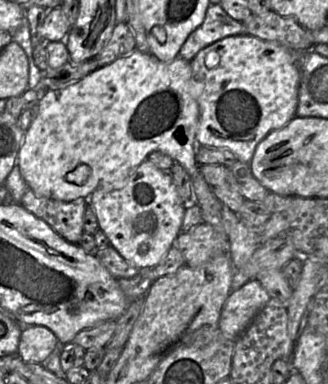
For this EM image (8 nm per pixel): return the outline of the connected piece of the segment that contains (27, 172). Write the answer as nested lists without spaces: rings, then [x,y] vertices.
[[[136,49],[130,54],[99,67],[88,75],[47,90],[38,102],[38,112],[28,129],[17,157],[17,165],[28,188],[34,193],[64,202],[86,198],[104,185],[127,180],[129,175],[147,159],[151,152],[159,151],[181,164],[193,177],[193,198],[203,210],[219,211],[222,202],[211,192],[203,175],[197,171],[196,131],[199,107],[192,94],[190,61],[177,56],[171,62],[162,62],[151,53]]]

